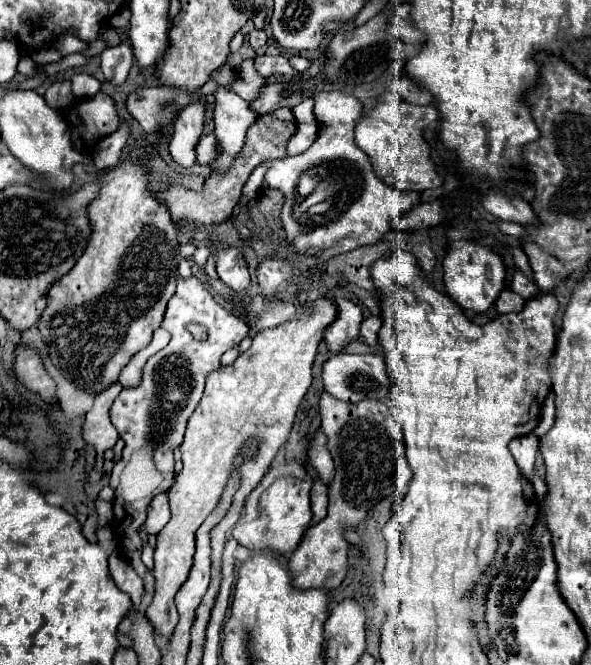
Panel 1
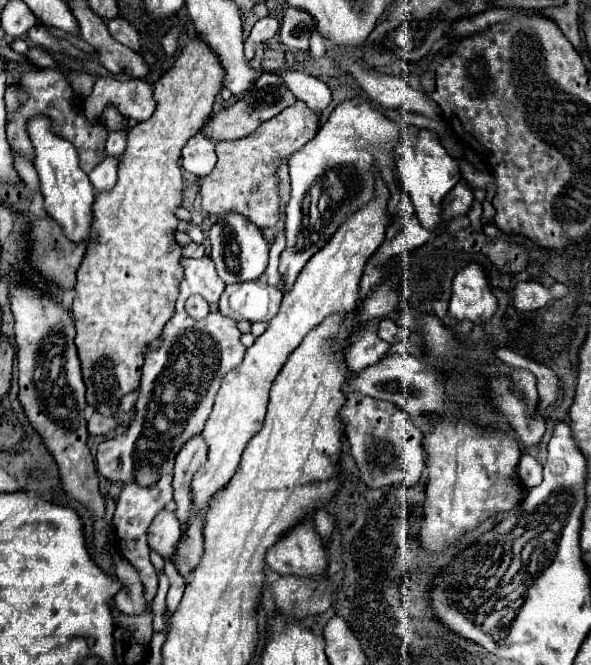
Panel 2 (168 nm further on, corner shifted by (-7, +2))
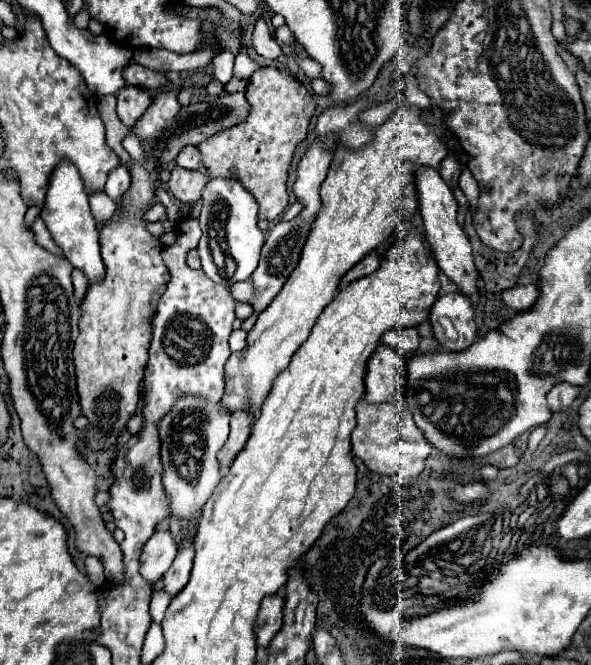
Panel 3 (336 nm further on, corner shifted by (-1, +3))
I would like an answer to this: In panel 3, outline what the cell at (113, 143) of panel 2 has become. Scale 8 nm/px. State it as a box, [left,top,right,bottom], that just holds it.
[106,164,130,202]

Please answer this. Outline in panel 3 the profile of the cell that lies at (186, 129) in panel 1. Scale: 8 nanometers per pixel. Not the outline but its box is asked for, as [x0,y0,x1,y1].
[176,146,204,172]

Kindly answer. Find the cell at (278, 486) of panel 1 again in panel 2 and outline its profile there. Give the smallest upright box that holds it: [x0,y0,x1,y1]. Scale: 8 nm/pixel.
[266,523,328,579]

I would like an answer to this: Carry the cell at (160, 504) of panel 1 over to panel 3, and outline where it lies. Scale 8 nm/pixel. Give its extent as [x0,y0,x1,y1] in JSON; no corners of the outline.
[140,530,176,582]

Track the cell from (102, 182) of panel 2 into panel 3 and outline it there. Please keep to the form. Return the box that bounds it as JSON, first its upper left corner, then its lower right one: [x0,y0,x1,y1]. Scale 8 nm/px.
[90,190,116,226]

